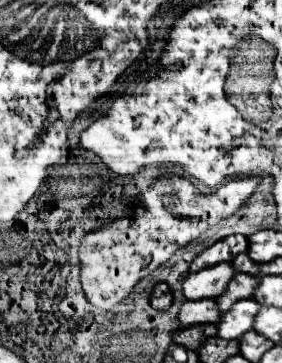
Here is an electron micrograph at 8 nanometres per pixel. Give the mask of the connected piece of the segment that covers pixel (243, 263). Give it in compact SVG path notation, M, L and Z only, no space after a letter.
M248 254L236 256L232 264L234 264L234 268L238 268L238 272L246 272L246 274L252 274L252 276L262 276L262 264L254 262Z

